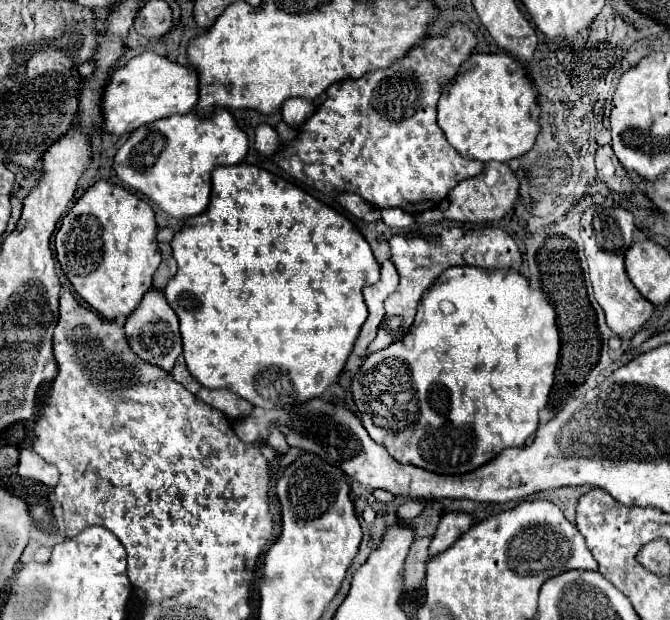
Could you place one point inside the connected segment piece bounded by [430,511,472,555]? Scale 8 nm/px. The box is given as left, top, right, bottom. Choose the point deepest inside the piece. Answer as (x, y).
(452, 525)

